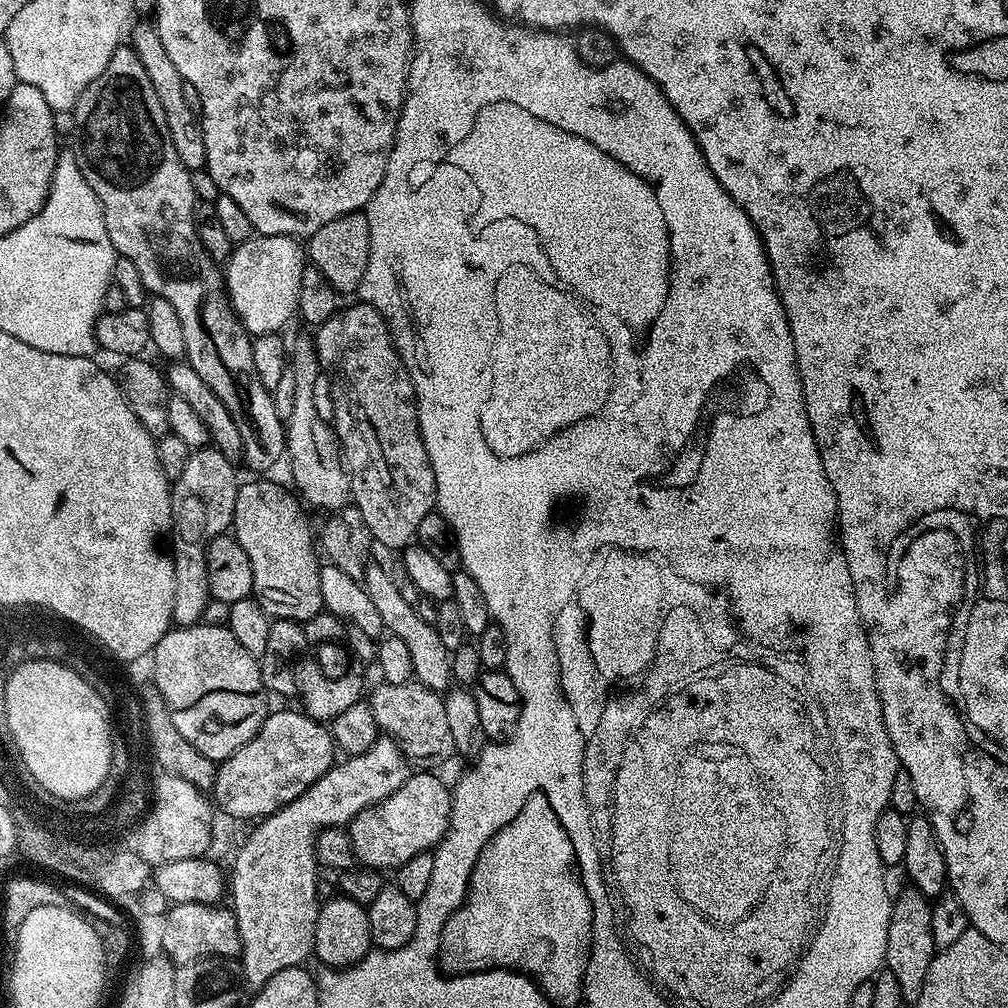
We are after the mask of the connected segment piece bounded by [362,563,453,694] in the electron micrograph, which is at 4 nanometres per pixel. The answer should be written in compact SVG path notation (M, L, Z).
M369 563L364 569L362 583L366 594L370 594L370 602L374 602L374 607L382 617L385 629L393 637L401 639L410 650L415 683L441 694L447 693L453 683L452 658L450 649L442 646L442 638L438 638L436 626L422 622L422 618L418 618L415 604L406 602L402 595L398 594L397 587L394 586L389 573L384 568L380 569L378 565Z

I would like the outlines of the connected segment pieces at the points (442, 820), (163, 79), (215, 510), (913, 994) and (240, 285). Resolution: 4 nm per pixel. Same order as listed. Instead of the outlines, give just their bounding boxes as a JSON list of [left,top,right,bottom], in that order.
[[346,770,452,870],[130,23,206,170],[170,446,238,626],[884,886,937,1004],[223,234,306,337]]

